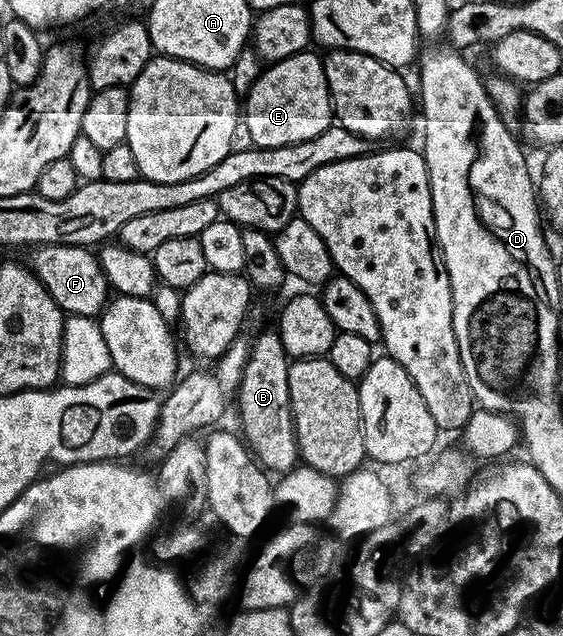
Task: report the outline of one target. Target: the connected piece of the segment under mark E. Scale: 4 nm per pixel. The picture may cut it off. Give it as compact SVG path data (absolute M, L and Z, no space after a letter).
M308 49L306 51L299 51L293 57L285 57L281 61L277 61L276 63L270 64L266 69L263 69L259 75L259 79L256 80L255 84L252 85L251 91L245 96L245 131L247 127L247 135L252 144L256 147L280 147L281 145L293 145L297 141L309 141L309 137L317 137L317 133L321 133L325 130L325 128L332 126L333 123L333 108L331 106L331 94L329 93L329 89L327 88L327 82L325 81L325 69L323 68L323 60L317 54L316 56L313 53L314 50Z

